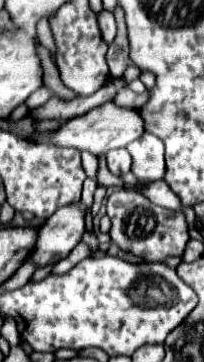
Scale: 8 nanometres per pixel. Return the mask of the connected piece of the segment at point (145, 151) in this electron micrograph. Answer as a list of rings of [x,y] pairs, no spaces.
[[[144,132],[138,140],[130,142],[126,150],[132,156],[132,172],[136,178],[156,182],[164,174],[164,146],[162,140],[150,132]]]

